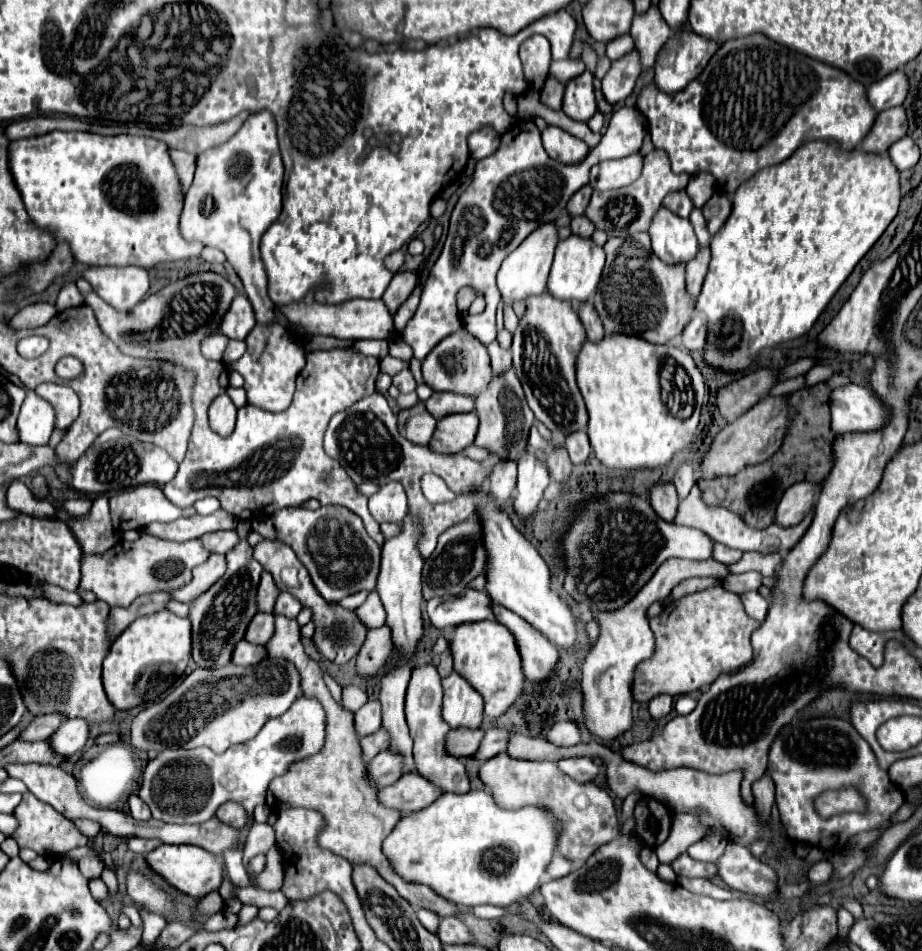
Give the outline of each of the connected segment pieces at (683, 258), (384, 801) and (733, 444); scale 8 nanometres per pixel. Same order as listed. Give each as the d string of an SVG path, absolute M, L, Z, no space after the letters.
M666 206L654 214L648 234L654 254L664 262L690 262L698 252L698 240L690 220L668 212Z
M418 772L404 774L392 786L386 786L378 792L378 802L386 808L394 808L402 814L416 812L432 804L442 794L432 782L422 778Z
M786 396L778 398L762 398L754 408L738 416L734 422L726 424L718 436L712 440L710 450L700 462L700 476L698 478L722 478L722 476L734 476L744 466L760 464L772 458L772 454L780 448L782 438L786 434L786 422L788 422L788 410L786 410Z

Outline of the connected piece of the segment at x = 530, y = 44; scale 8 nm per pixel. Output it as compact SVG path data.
M530 36L520 46L520 60L522 60L524 76L530 82L530 88L540 90L552 62L550 42L544 36Z

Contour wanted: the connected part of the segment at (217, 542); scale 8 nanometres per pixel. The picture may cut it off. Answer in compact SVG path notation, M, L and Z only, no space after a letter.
M218 530L218 532L210 532L204 534L202 544L208 552L218 552L218 554L226 554L234 548L234 544L238 542L238 534L234 530Z

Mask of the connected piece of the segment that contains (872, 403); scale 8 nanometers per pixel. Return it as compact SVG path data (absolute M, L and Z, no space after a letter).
M844 384L834 388L830 394L832 410L832 432L864 432L878 430L888 424L890 412L876 400L870 388L858 384Z

